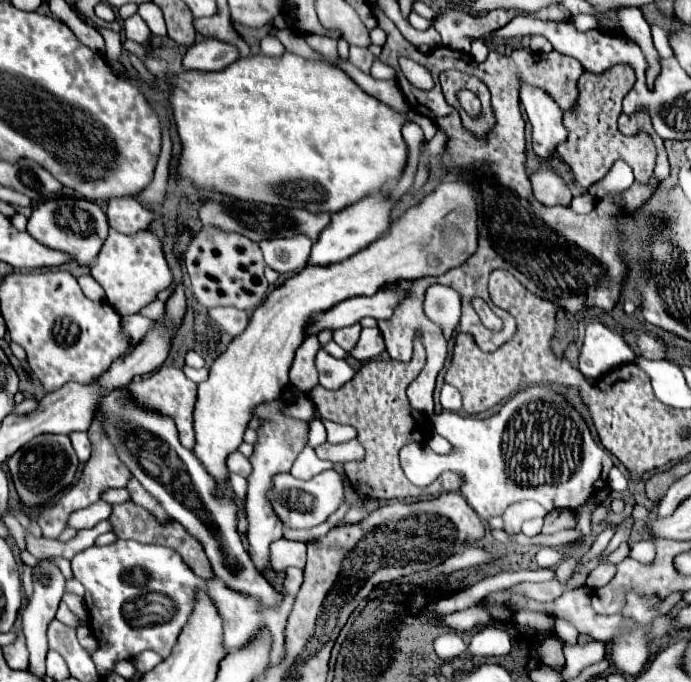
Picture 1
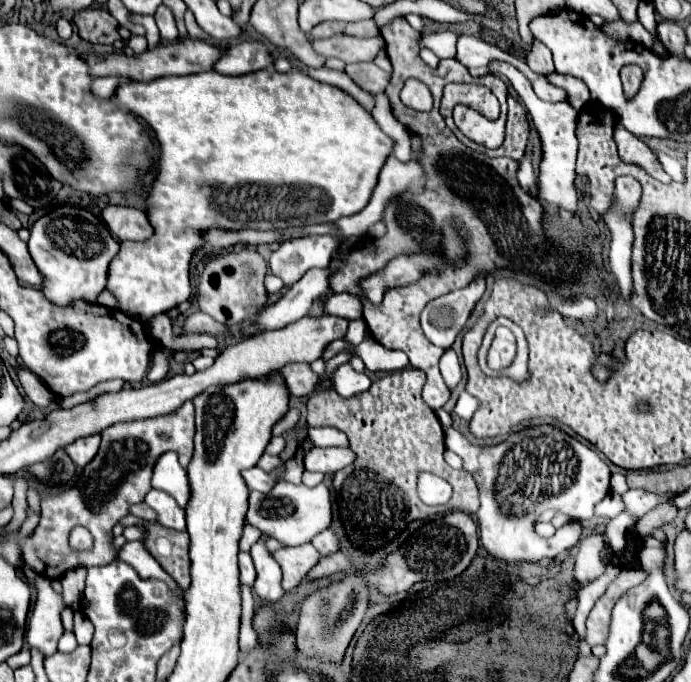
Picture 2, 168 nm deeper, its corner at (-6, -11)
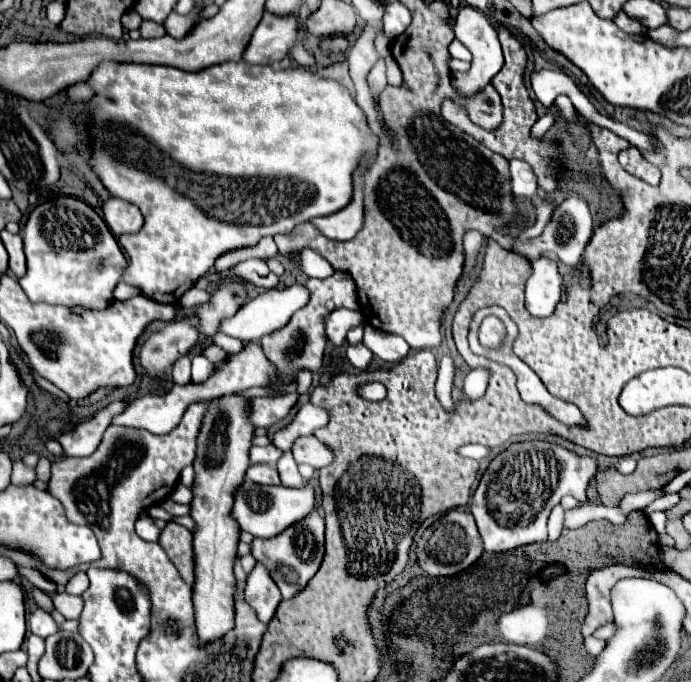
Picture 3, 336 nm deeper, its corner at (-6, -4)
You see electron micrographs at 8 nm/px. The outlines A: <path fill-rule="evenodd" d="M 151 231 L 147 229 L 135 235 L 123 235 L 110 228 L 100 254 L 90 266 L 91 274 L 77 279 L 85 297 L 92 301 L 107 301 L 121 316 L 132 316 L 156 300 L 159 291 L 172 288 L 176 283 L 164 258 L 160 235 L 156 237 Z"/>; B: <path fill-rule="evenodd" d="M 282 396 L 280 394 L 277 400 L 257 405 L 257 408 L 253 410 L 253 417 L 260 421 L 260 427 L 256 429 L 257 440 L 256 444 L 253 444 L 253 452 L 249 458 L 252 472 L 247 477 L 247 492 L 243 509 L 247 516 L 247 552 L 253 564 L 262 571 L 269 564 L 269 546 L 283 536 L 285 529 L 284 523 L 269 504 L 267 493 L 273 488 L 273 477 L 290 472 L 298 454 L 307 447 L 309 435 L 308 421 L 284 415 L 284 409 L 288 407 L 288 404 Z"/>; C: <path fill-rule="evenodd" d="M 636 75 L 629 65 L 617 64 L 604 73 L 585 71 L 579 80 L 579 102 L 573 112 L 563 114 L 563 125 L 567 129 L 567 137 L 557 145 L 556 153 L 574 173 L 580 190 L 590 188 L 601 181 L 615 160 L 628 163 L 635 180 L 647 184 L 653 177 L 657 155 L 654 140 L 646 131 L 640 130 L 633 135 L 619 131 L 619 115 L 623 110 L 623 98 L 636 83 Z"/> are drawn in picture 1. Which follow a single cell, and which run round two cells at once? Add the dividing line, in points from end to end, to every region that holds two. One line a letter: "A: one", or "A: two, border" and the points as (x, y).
A: two, border (91, 274), (103, 289), (105, 300)
B: one
C: one

